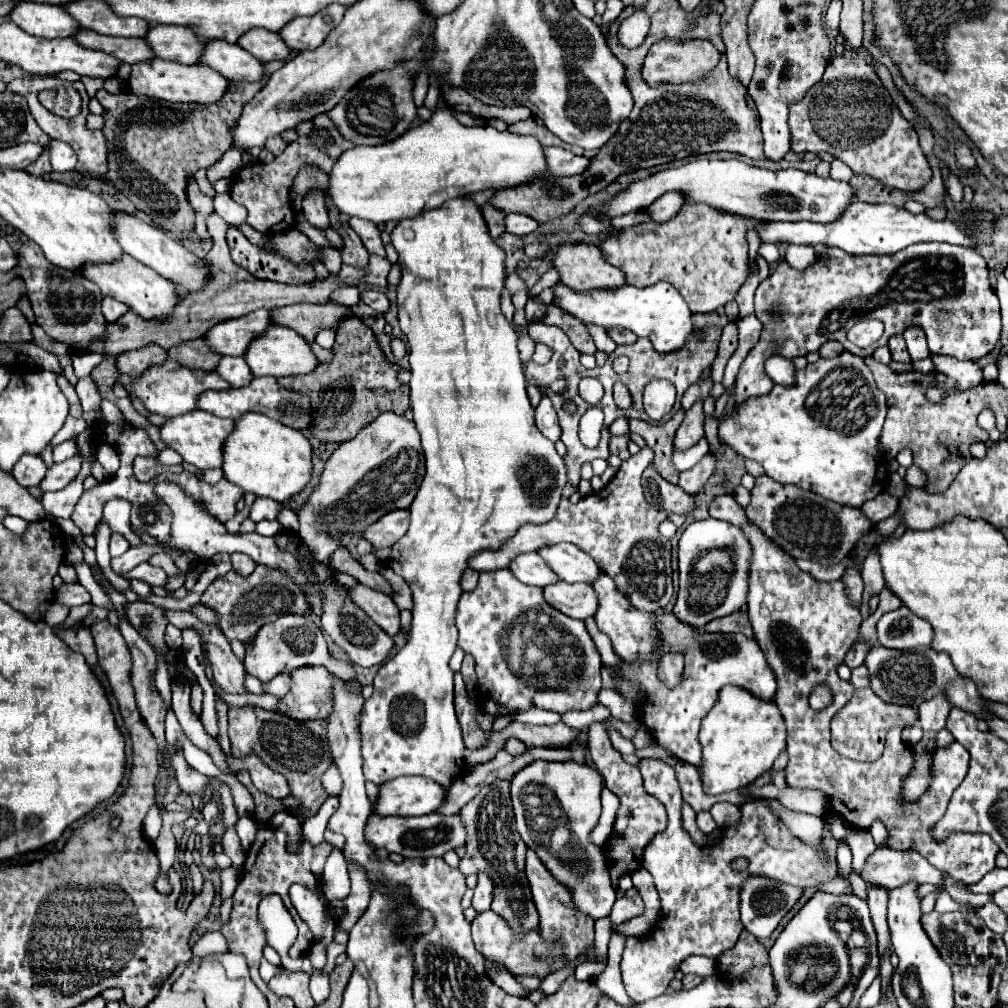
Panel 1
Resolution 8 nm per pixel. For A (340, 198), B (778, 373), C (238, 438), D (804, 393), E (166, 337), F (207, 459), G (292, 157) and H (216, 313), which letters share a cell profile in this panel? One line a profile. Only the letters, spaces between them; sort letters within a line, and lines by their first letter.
A
B
C
D
E H
F
G

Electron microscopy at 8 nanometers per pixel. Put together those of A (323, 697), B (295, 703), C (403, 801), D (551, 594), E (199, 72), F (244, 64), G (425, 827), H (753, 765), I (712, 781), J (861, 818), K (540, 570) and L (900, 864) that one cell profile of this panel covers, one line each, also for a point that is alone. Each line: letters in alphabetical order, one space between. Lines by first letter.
A B
C
D
E
F
G
H I
J
K
L

